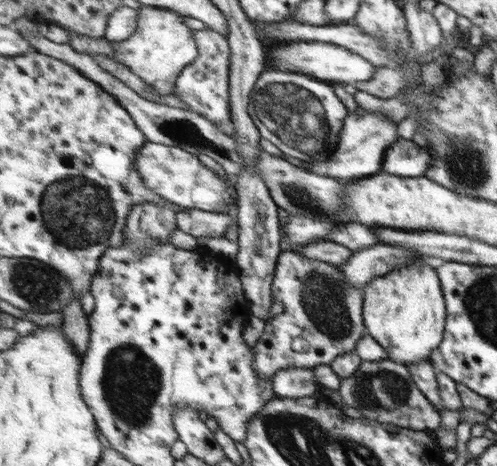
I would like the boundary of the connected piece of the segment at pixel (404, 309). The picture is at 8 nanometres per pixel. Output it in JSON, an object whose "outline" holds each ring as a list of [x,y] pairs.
{"outline":[[[414,262],[404,264],[383,276],[376,276],[364,291],[364,325],[379,345],[388,353],[388,358],[402,365],[431,361],[432,353],[439,348],[447,328],[447,300],[437,267],[432,263]]]}

